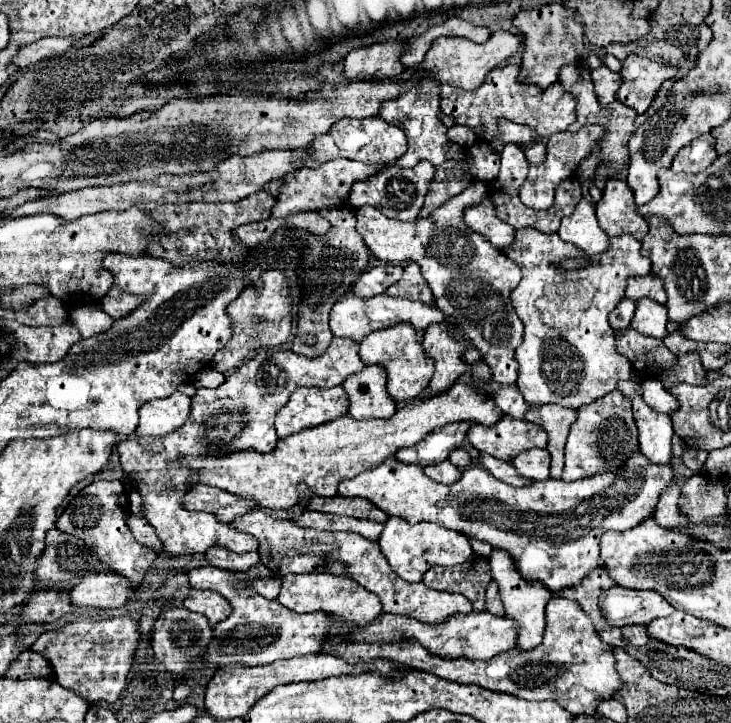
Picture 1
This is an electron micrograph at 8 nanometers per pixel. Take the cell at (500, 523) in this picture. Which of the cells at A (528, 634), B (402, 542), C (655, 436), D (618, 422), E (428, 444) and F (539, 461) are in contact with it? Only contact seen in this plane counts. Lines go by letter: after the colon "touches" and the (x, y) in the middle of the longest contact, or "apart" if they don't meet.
A: touches (520, 573)
B: touches (431, 521)
C: touches (651, 462)
D: touches (600, 473)
E: touches (408, 463)
F: touches (540, 479)

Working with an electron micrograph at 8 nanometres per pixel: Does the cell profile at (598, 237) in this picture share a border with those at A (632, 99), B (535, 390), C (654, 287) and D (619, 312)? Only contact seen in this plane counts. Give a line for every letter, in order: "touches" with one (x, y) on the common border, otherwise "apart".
A: apart
B: touches (576, 255)
C: apart
D: apart

